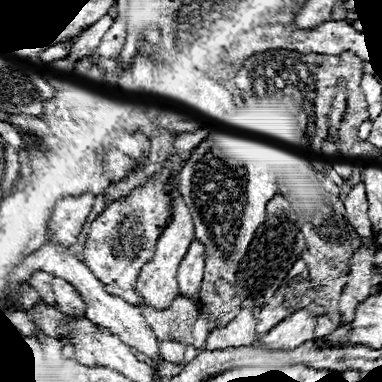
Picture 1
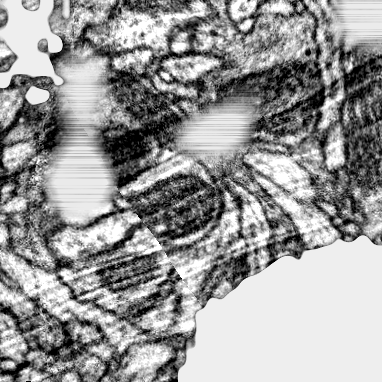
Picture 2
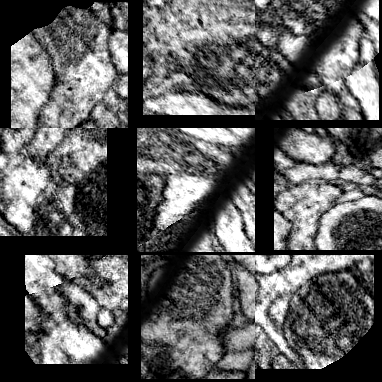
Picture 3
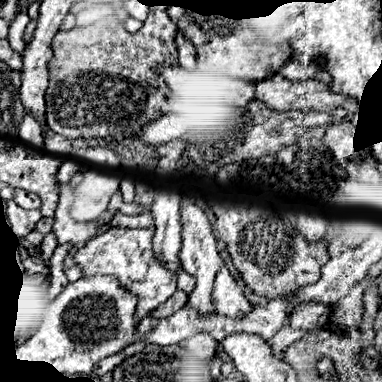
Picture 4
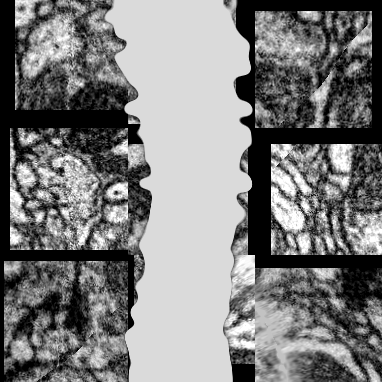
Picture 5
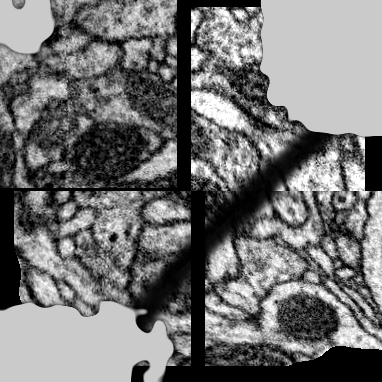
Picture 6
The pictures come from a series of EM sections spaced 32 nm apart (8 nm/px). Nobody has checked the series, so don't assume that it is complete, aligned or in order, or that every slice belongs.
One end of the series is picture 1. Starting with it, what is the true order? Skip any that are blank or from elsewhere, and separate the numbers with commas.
1, 2, 4, 6, 3, 5

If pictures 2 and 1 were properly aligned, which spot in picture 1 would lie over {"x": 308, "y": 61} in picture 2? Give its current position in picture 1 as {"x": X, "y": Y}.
{"x": 308, "y": 63}

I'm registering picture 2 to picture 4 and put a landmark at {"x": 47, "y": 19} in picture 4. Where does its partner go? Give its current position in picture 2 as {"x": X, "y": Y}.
{"x": 322, "y": 0}

